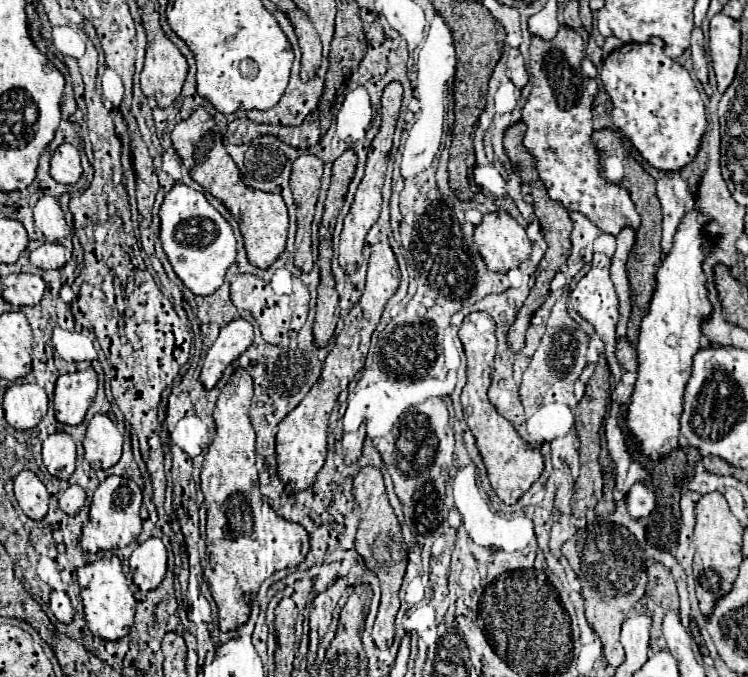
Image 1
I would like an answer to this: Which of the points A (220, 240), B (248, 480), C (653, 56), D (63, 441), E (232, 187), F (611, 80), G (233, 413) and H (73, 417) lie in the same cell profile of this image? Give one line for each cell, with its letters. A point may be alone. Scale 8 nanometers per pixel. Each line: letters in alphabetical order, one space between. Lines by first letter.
A
B G
C F
D
E
H

